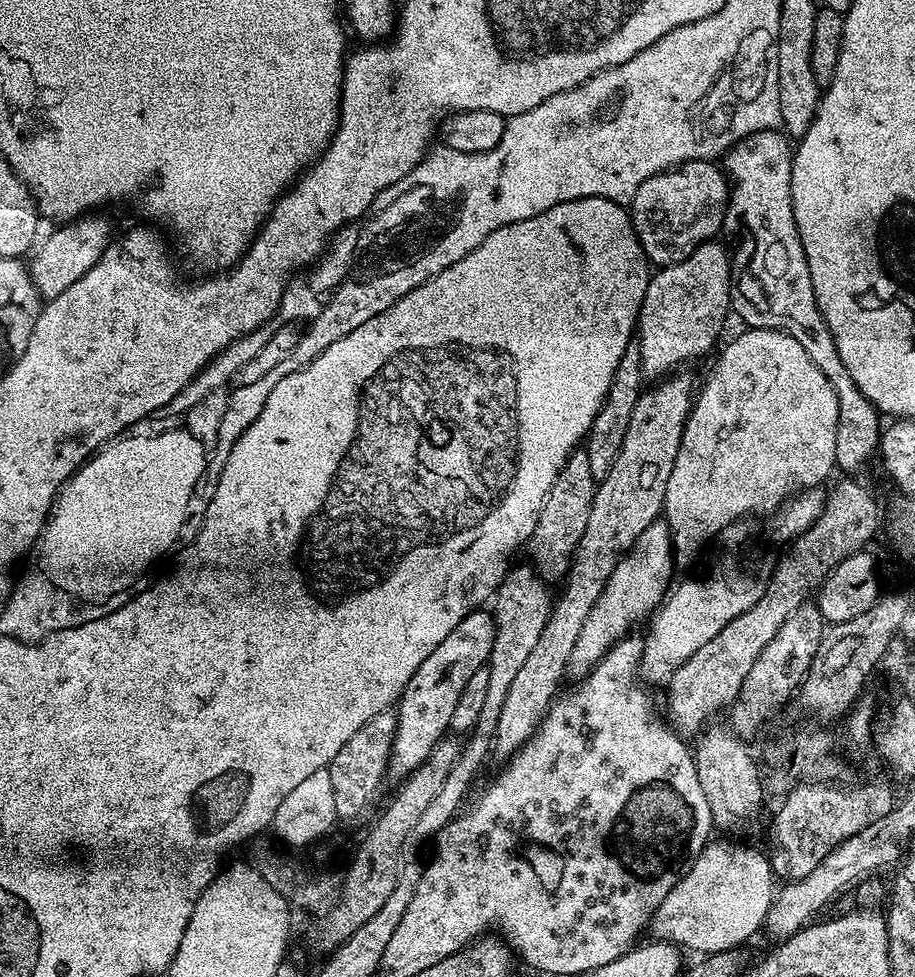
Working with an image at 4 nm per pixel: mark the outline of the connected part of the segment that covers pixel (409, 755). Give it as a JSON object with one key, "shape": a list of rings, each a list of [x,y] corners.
{"shape":[[[469,611],[467,616],[434,646],[433,652],[418,666],[414,678],[404,687],[404,693],[400,695],[395,705],[396,733],[392,739],[392,753],[388,756],[387,775],[394,778],[393,781],[404,780],[434,750],[436,743],[445,739],[450,729],[450,717],[454,715],[454,706],[458,703],[466,682],[470,682],[470,674],[485,667],[488,663],[488,655],[492,649],[494,630],[496,624],[492,620],[491,611]]]}

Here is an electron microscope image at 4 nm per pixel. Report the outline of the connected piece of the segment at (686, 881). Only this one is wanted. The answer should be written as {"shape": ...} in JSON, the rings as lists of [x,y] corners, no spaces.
{"shape":[[[715,840],[705,844],[688,870],[671,888],[670,893],[666,894],[666,898],[659,904],[648,924],[648,930],[654,934],[653,937],[666,939],[685,949],[688,947],[705,955],[741,947],[742,942],[763,927],[765,914],[772,904],[774,895],[774,870],[763,851],[747,851],[734,842]]]}

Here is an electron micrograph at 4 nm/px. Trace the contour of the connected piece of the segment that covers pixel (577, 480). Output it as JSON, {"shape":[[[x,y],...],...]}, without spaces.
{"shape":[[[583,450],[571,452],[554,486],[550,486],[542,502],[538,522],[532,531],[532,539],[526,545],[526,551],[532,555],[531,563],[541,577],[553,576],[557,582],[565,579],[572,553],[576,551],[586,530],[586,518],[590,518],[592,497],[596,495],[597,487],[597,481],[593,480],[590,474],[590,458],[586,458]]]}

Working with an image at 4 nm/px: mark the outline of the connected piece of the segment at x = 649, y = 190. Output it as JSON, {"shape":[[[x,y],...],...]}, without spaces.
{"shape":[[[687,160],[685,164],[677,164],[675,168],[659,172],[654,178],[646,178],[630,201],[630,215],[649,265],[657,269],[669,268],[690,258],[698,246],[715,241],[724,224],[724,207],[729,207],[729,204],[729,177],[710,160]]]}

